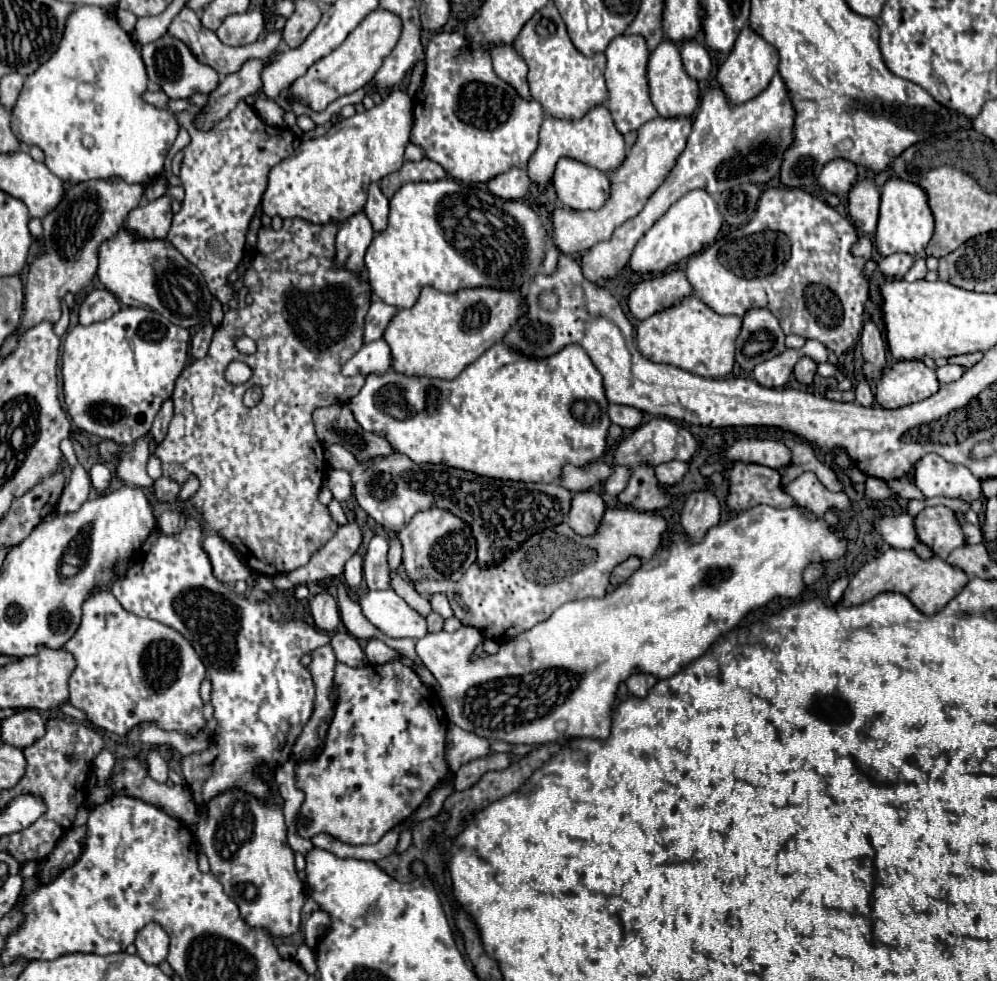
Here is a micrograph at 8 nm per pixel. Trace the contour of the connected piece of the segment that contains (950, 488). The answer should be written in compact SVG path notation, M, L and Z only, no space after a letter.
M937 453L921 457L915 465L915 485L925 497L961 497L973 501L981 497L981 481L963 465L951 465Z

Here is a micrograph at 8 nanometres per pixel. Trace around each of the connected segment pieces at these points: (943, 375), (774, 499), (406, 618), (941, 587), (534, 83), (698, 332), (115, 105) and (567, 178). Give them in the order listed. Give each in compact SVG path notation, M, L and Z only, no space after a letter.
M943 365L935 373L937 373L937 379L941 383L951 383L951 381L957 381L963 375L963 371L965 369L961 365Z
M733 461L727 471L727 481L729 481L729 495L727 495L725 503L731 513L745 511L753 505L777 505L777 509L787 509L789 505L797 505L791 495L787 495L779 489L781 473L775 469L769 469L765 465L747 463L747 461Z
M393 589L367 591L359 597L365 617L387 637L421 639L427 633L427 621L409 607Z
M889 549L881 557L873 559L871 563L865 563L851 579L847 591L841 597L841 605L861 605L865 601L871 601L877 597L877 593L901 593L913 601L917 609L925 615L933 615L941 611L967 583L967 575L947 565L943 559L933 557L931 561L923 561L915 555L915 551L903 551L903 549Z
M549 1L543 11L533 15L525 23L519 37L513 43L513 49L525 59L529 67L527 81L533 99L537 99L549 115L557 119L577 121L585 117L589 109L603 105L609 99L609 91L603 79L605 55L597 53L593 57L585 57L575 49L553 1Z
M697 297L683 299L677 307L637 325L637 347L641 355L655 363L669 363L701 377L725 377L735 365L735 339L741 331L741 317L719 315Z
M83 5L67 19L57 53L25 79L23 91L11 113L11 131L21 143L41 147L45 153L45 165L63 181L79 183L117 175L127 183L145 183L161 173L179 133L175 115L169 109L159 109L141 101L145 91L145 63L131 37L115 19L109 19L101 7Z
M559 159L553 175L553 187L563 205L577 211L595 211L609 199L609 177L575 159Z

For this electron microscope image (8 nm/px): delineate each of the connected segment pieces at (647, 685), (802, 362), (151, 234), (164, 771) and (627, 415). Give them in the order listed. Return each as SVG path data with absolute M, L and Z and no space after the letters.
M631 675L627 679L627 687L629 693L635 697L645 697L645 693L657 683L657 679L653 675Z
M801 357L795 365L795 379L801 385L813 385L817 364L809 357Z
M159 197L143 207L137 207L129 213L127 225L137 233L137 237L149 237L149 239L165 239L171 227L171 197Z
M149 753L149 777L157 783L165 783L168 780L169 765L159 753Z
M609 405L609 417L613 423L617 423L623 429L635 429L643 421L643 413L639 409L627 407L627 405Z

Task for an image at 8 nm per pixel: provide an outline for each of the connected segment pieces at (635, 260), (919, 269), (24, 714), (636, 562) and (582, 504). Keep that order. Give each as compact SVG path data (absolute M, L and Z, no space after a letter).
M703 189L689 191L677 203L673 203L671 209L635 245L633 255L629 259L631 271L635 271L635 273L663 273L667 267L677 265L679 261L683 261L691 255L697 255L701 249L705 249L709 243L715 241L715 237L721 229L721 223L723 223L723 219L717 211L715 199Z
M917 258L915 261L915 265L909 269L909 273L905 275L905 281L917 281L921 279L925 279L925 275L927 275L927 266L924 258Z
M25 709L1 721L1 737L7 745L25 749L45 735L45 721L33 709Z
M629 557L627 561L619 563L611 573L611 585L615 585L615 587L621 585L621 581L627 581L639 567L641 567L641 559L637 559L637 557Z
M593 491L575 493L567 525L583 537L593 537L593 533L597 533L597 525L601 525L603 511L605 511L605 501L601 499L601 495Z

